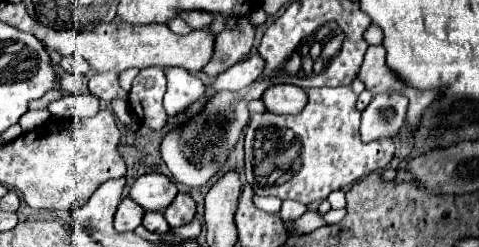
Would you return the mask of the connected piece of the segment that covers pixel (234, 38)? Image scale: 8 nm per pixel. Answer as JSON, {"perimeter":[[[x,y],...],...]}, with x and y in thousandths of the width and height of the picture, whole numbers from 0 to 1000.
{"perimeter":[[[499,73],[499,105],[491,121],[466,121],[449,154],[445,227],[436,259],[424,275],[432,308],[453,308],[461,283],[474,283],[503,235],[511,235],[528,186],[532,105],[520,89],[520,73]]]}

